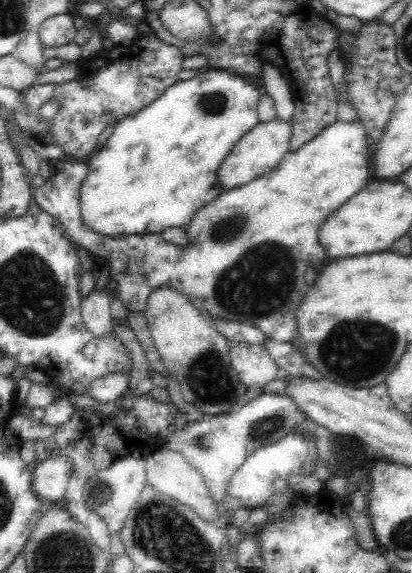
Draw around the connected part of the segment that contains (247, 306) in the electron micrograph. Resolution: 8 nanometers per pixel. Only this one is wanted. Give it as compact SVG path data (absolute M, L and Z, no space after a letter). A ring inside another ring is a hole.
M360 117L353 121L336 118L333 124L325 126L301 148L295 152L288 151L267 174L247 184L224 189L217 198L200 208L185 227L189 240L187 248L167 242L161 233L107 236L91 230L83 222L80 211L80 188L88 171L88 165L83 162L68 162L63 157L53 161L51 175L43 186L36 188L33 198L44 213L59 221L66 236L76 246L92 253L95 267L107 266L111 269L110 278L119 285L119 298L127 311L145 313L145 300L149 299L150 293L159 286L167 286L187 296L202 313L207 311L211 317L245 322L274 341L291 343L299 328L297 310L308 290L305 273L310 266L319 270L325 264L323 260L328 260L327 252L319 242L319 228L332 212L373 179L371 166L372 144L369 144Z

